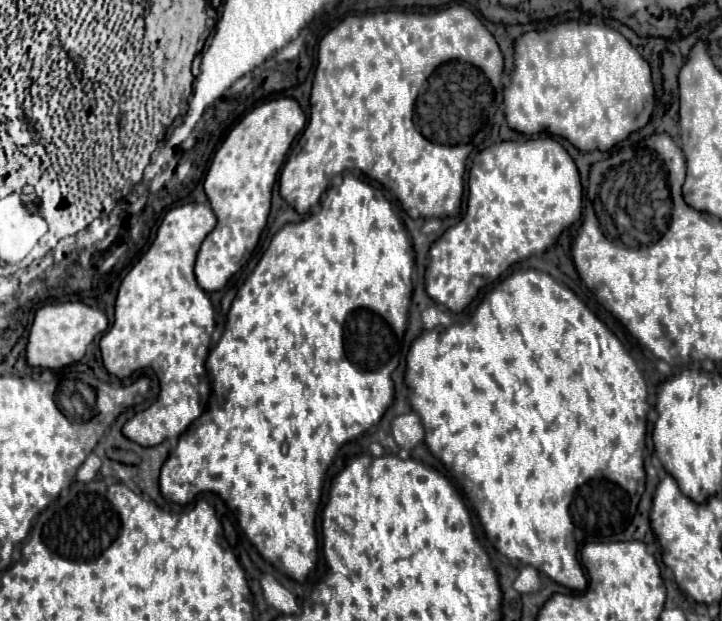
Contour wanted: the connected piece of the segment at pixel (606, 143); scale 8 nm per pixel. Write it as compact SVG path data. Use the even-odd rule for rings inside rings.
M567 20L544 32L528 32L516 40L516 68L512 84L504 88L506 122L512 130L534 136L550 132L566 138L582 152L606 152L618 142L624 142L630 132L648 124L652 114L644 114L648 104L654 104L654 82L650 64L638 50L614 28L604 23Z

